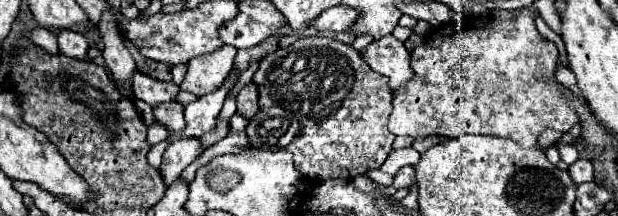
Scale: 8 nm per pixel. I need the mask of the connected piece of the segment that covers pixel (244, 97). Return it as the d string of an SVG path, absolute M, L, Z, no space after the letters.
M248 83L238 93L238 113L246 119L252 119L260 111L258 105L258 87L254 83Z

